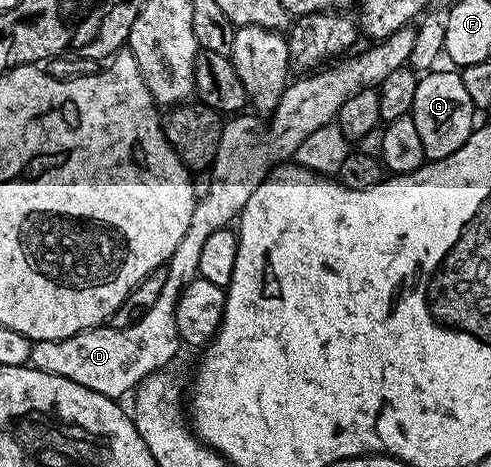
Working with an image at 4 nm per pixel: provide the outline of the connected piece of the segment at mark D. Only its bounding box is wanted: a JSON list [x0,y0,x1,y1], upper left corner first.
[31,26,415,399]

